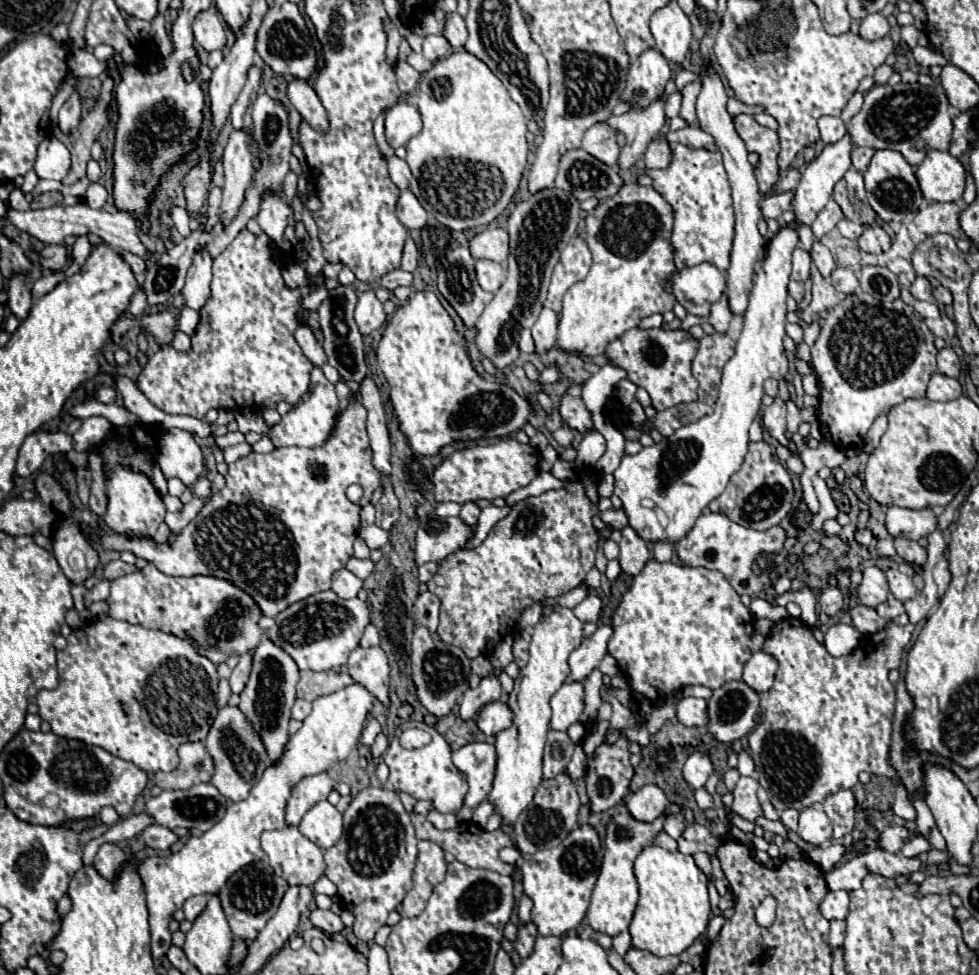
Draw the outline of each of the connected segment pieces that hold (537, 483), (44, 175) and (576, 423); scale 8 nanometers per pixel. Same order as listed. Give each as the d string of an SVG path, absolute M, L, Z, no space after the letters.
M541 471L527 487L523 487L523 489L511 493L511 495L507 497L507 503L511 505L511 503L517 503L517 501L527 499L527 497L541 495L541 493L545 493L545 491L551 491L551 489L565 489L565 487L567 487L565 481L559 481L559 479L555 479L551 473L543 473L543 471Z
M55 137L43 139L43 143L37 149L37 159L35 159L35 173L39 179L55 179L61 181L71 167L69 151L67 147Z
M583 383L571 385L565 391L561 405L559 405L559 413L571 429L577 429L579 433L587 433L593 429L593 419L591 419L591 413L581 399L581 387L583 387Z

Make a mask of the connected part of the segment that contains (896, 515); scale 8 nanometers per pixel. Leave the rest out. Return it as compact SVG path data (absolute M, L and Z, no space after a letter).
M889 507L885 527L891 537L905 537L911 541L919 541L927 537L937 527L937 517L931 509L905 509L905 507Z

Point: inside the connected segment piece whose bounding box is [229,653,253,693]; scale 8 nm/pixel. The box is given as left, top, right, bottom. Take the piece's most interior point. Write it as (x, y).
(240, 674)

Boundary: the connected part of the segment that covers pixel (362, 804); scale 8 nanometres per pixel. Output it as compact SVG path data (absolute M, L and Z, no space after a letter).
M367 787L355 795L343 813L345 831L335 847L325 851L325 875L337 885L341 905L355 913L353 933L361 941L371 941L387 915L399 907L407 889L413 887L411 875L417 861L417 837L409 813L395 791Z

